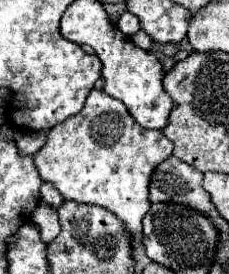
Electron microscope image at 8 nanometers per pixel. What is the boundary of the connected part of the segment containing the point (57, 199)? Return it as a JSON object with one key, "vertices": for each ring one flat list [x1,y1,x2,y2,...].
{"vertices":[[42,183,42,187,40,187,40,195,42,195,42,201,46,201,46,203,50,203,52,207,58,207,62,201,64,201,64,197,62,197,62,193,58,191,58,189,54,189,54,185,50,185,50,183]]}

